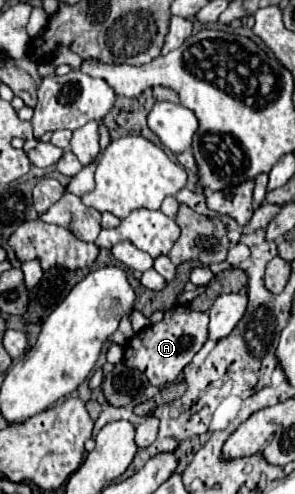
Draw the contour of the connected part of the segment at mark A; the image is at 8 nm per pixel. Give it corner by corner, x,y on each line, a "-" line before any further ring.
175,305
169,311
165,311
165,319
161,323
149,325
141,329
127,345
125,345
125,365
131,369
137,369
145,373
151,385
163,387
167,383
173,383
183,367
193,359
193,355
203,347
207,341
207,325
209,315
191,311
185,305

